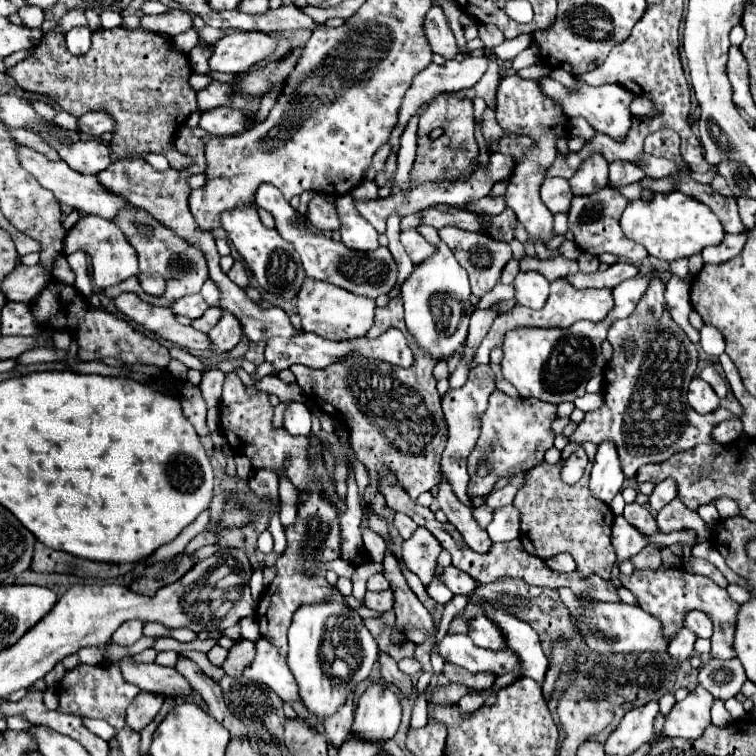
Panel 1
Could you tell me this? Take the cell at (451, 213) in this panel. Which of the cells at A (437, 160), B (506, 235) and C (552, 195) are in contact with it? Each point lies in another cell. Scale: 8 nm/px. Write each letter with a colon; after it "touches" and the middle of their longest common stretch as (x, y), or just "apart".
A: apart
B: touches (480, 222)
C: apart

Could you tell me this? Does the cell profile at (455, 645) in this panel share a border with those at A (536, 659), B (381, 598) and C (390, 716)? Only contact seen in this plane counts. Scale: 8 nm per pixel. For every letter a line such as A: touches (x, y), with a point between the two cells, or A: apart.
A: touches (518, 657)
B: apart
C: apart

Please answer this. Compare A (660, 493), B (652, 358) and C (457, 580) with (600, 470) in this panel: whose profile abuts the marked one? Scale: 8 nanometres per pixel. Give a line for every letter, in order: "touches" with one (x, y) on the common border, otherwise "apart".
A: apart
B: touches (617, 454)
C: apart

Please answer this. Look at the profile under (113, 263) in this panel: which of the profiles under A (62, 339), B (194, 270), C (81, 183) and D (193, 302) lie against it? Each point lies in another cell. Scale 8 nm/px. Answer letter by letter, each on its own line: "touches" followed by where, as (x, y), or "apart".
A: apart
B: touches (127, 242)
C: touches (97, 216)
D: apart

